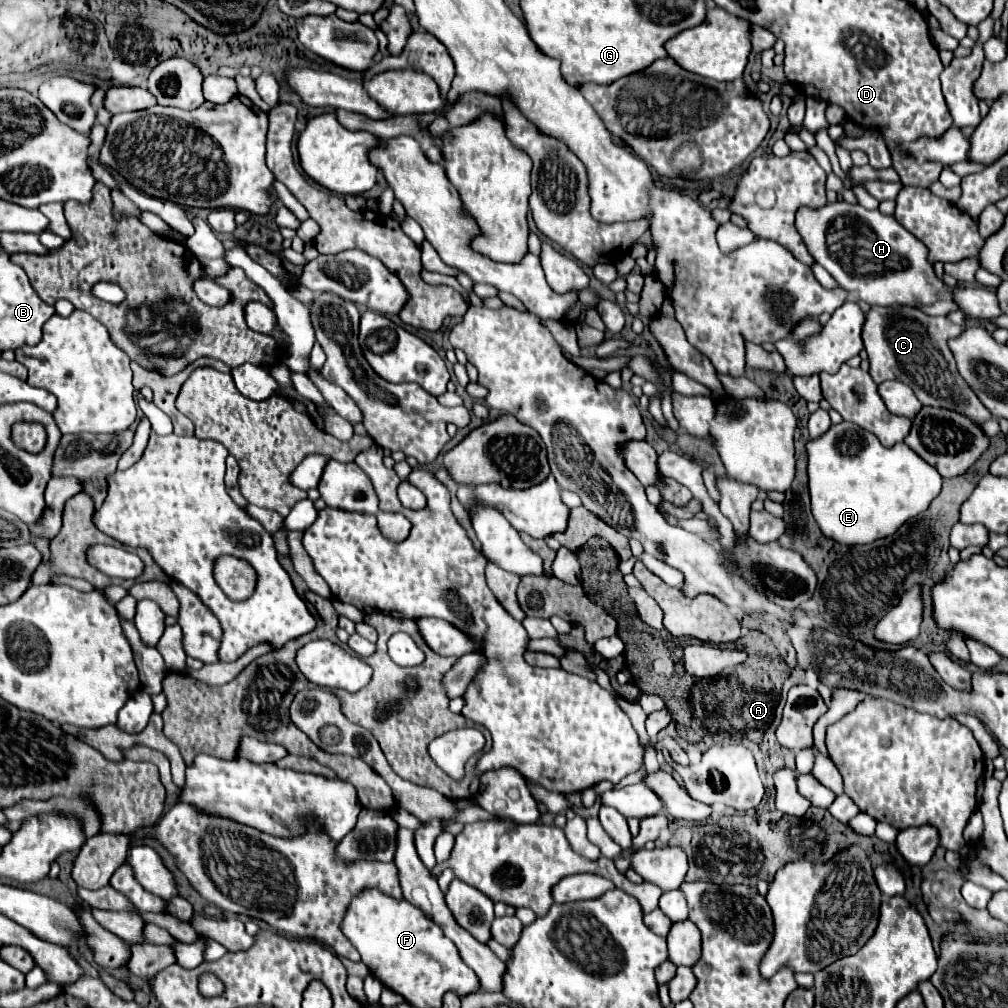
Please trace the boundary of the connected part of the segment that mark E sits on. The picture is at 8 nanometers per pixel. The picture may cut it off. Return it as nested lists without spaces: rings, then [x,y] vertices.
[[[848,421],[832,425],[818,439],[810,439],[806,453],[812,515],[822,535],[846,547],[892,535],[902,523],[926,511],[942,487],[940,473],[918,459],[906,443],[886,449],[870,431]]]

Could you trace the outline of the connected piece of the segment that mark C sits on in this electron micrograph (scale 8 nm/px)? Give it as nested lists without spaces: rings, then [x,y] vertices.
[[[870,307],[862,327],[862,341],[870,361],[870,377],[878,385],[898,379],[914,391],[922,405],[962,411],[962,415],[982,425],[992,415],[982,407],[980,399],[970,391],[970,385],[964,383],[962,375],[958,375],[954,355],[948,347],[948,339],[958,337],[962,331],[964,329],[954,325],[948,317],[930,317],[916,307]]]

